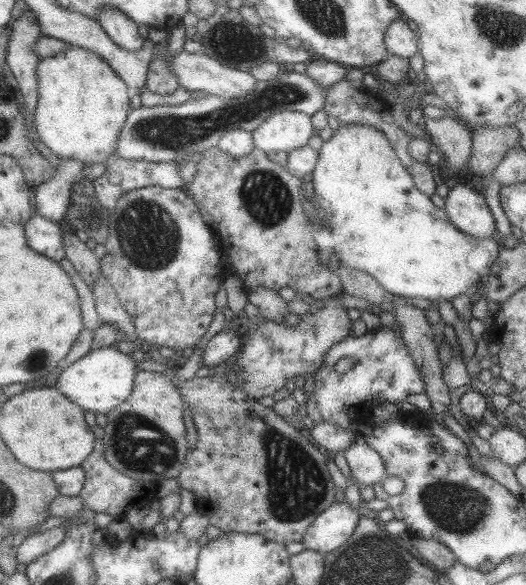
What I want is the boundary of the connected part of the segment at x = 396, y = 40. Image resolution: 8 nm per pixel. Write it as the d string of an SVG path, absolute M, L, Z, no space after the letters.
M403 17L390 24L384 37L386 48L391 55L409 59L419 51L419 36L416 36L414 30L410 30Z

